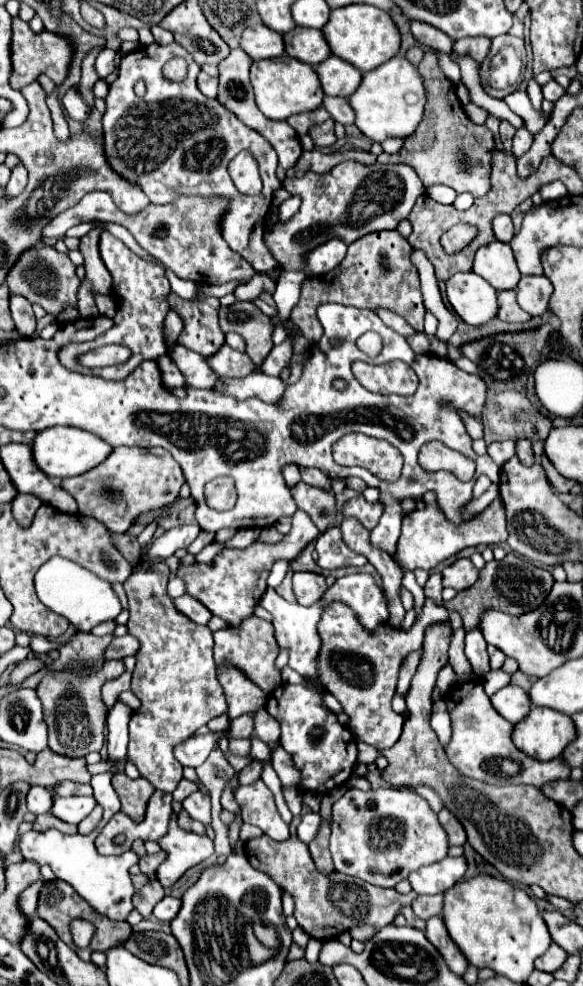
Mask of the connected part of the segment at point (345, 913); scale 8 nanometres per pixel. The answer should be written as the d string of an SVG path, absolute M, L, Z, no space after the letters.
M266 835L258 839L250 839L244 843L244 851L248 861L256 869L262 869L264 873L268 873L268 877L272 877L276 885L280 885L284 891L288 891L294 897L294 917L298 925L308 935L320 941L336 939L340 933L360 925L372 925L376 931L380 931L382 927L394 921L400 907L410 905L412 899L416 897L414 891L410 891L408 895L400 895L394 889L376 887L336 871L328 877L318 873L308 847L296 835L292 835L282 843L272 841Z

